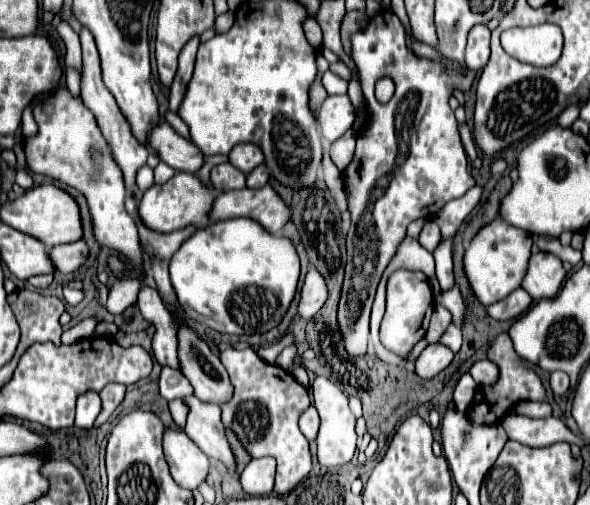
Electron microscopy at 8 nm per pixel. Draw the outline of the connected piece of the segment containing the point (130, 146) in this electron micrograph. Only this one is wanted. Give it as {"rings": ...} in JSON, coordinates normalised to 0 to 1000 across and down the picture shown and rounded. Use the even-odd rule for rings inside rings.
{"rings":[[[139,57],[139,61],[136,61],[136,81],[139,81],[139,121],[142,121],[142,141],[139,141],[139,200],[142,200],[142,208],[159,224],[159,232],[163,232],[163,244],[166,244],[166,251],[169,251],[169,259],[173,259],[173,267],[176,267],[186,299],[190,299],[190,311],[193,311],[197,327],[203,331],[203,339],[207,339],[207,347],[210,347],[214,378],[217,378],[231,398],[237,398],[241,382],[237,382],[237,374],[234,374],[234,366],[231,366],[231,343],[234,343],[237,331],[247,327],[251,295],[247,295],[247,303],[237,295],[237,291],[244,291],[244,287],[237,287],[237,283],[224,271],[217,240],[214,240],[210,228],[203,224],[203,216],[200,216],[190,184],[183,184],[183,176],[180,176],[176,164],[173,164],[173,152],[169,152],[169,117],[166,117],[163,85],[156,81],[156,65],[149,65],[149,57]]]}

